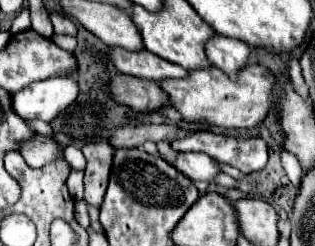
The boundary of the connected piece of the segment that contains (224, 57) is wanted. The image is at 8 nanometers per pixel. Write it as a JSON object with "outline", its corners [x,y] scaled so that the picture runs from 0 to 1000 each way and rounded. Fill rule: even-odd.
{"outline":[[[679,134],[654,167],[654,224],[679,272],[705,280],[743,321],[756,280],[768,280],[787,256],[794,199],[787,183],[775,183],[775,167],[749,167],[749,159]]]}

